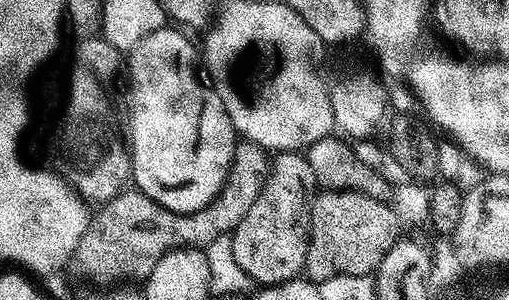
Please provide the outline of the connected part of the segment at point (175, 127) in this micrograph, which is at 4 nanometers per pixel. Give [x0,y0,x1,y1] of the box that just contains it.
[126,28,238,214]

